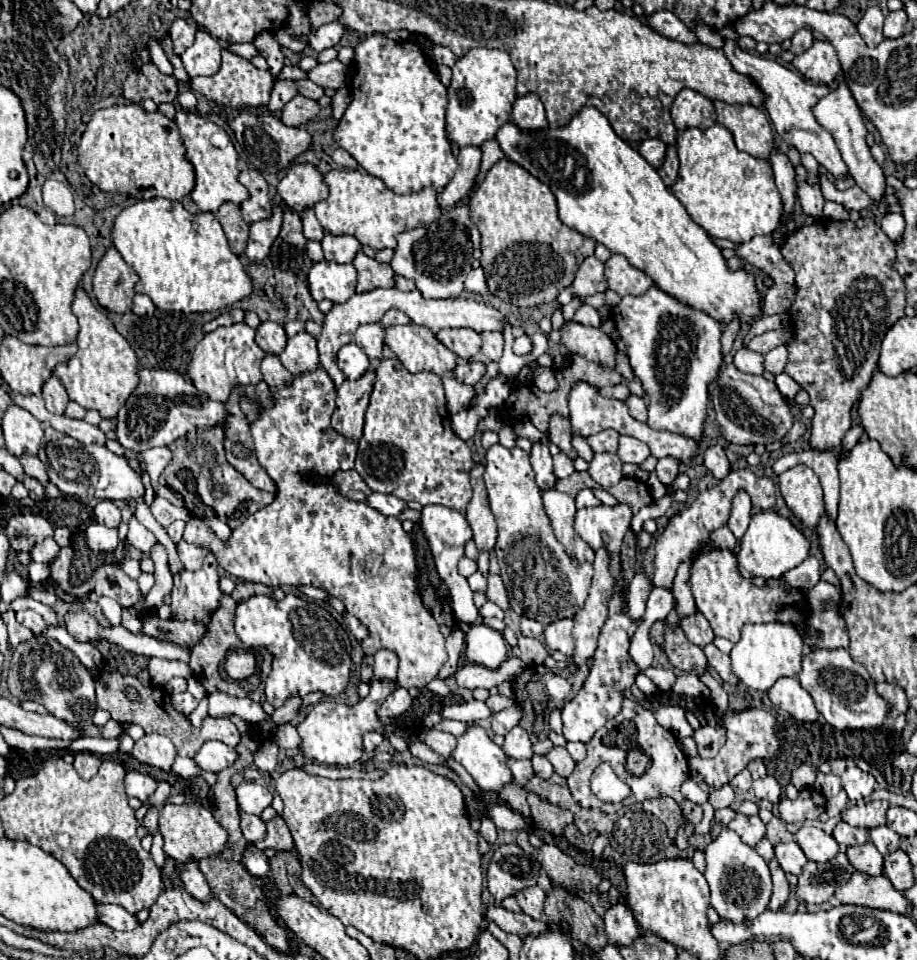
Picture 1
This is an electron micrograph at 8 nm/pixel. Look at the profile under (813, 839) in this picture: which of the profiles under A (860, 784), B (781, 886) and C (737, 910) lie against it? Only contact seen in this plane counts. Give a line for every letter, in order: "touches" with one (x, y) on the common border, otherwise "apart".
A: apart
B: apart
C: apart

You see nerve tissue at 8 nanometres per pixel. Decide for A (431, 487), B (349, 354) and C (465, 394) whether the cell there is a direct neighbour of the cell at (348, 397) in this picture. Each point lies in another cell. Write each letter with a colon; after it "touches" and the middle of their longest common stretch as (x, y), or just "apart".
A: touches (367, 405)
B: touches (360, 376)
C: apart

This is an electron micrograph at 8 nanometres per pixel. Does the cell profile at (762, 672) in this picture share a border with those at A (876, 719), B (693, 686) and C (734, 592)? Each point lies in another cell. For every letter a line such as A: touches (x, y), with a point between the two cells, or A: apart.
A: touches (800, 666)
B: apart
C: touches (763, 622)

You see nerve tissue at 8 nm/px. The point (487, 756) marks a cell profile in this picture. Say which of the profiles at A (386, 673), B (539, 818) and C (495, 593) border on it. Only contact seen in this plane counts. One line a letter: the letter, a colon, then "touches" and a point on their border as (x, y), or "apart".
A: apart
B: apart
C: apart

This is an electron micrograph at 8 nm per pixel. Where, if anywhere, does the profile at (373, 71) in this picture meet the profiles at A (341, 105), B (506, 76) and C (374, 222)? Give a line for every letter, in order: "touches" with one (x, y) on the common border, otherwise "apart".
A: touches (348, 104)
B: touches (445, 116)
C: touches (391, 189)

